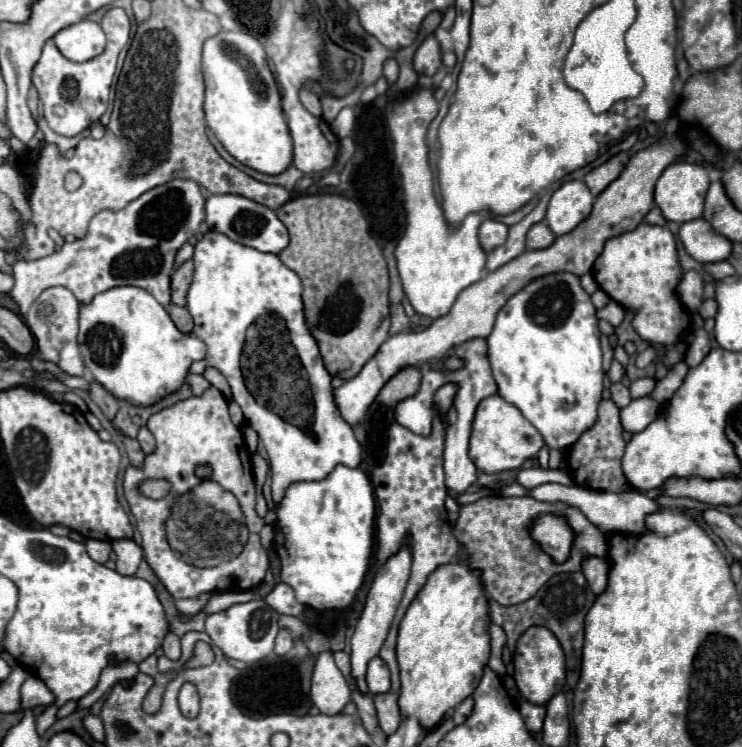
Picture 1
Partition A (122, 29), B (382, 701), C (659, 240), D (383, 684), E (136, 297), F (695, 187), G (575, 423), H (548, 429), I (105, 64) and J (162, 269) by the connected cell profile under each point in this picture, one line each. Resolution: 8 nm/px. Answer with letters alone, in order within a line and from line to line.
A I
B
C
D
E
F
G H
J

